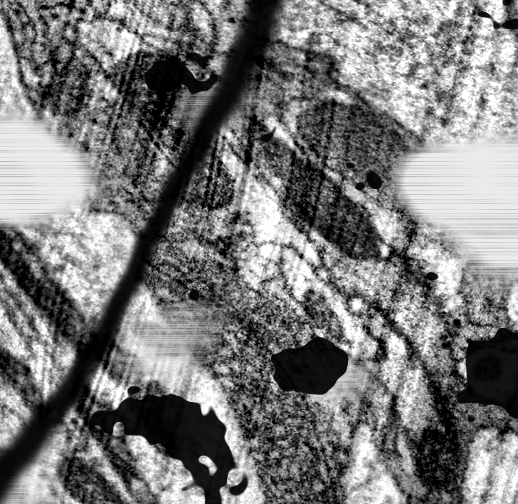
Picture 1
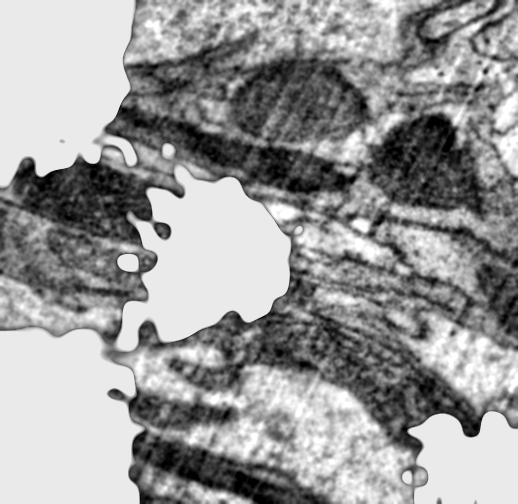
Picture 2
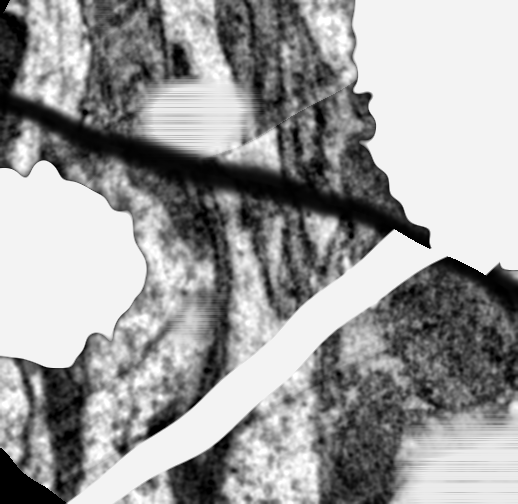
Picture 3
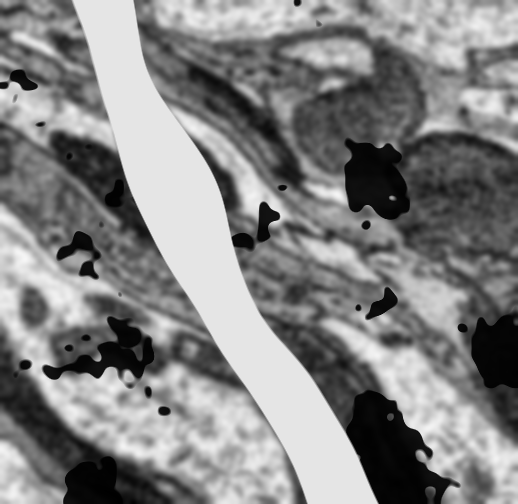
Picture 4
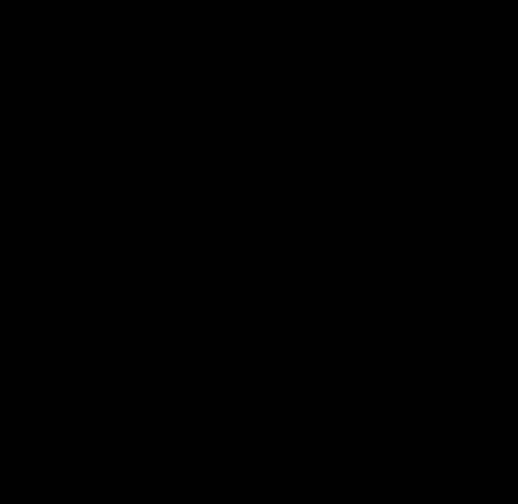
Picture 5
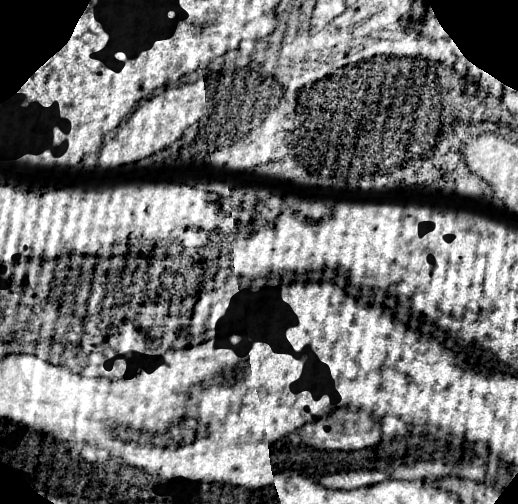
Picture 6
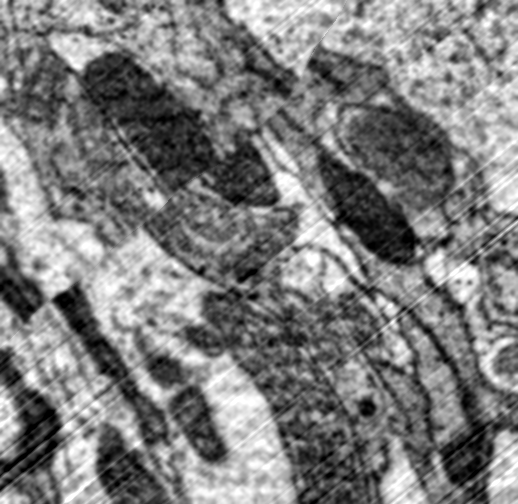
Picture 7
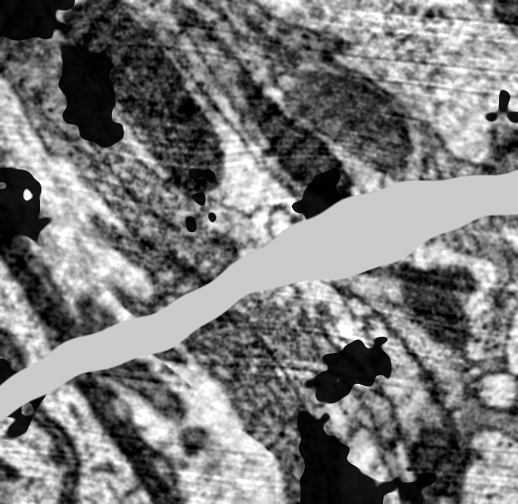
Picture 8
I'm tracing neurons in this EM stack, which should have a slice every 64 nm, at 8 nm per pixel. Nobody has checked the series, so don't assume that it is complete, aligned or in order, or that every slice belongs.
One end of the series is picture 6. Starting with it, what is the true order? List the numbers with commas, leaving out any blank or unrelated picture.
6, 3, 4, 2, 8, 1, 7

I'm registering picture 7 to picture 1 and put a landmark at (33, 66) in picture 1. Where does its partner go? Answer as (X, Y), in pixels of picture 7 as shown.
(3, 72)

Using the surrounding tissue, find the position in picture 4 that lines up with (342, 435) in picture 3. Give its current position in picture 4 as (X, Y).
(468, 366)

